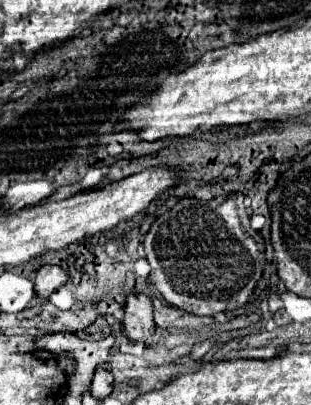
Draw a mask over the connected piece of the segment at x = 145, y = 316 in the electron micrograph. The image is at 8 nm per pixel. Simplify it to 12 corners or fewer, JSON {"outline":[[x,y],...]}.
{"outline":[[129,293],[123,331],[133,341],[149,341],[151,297]]}

